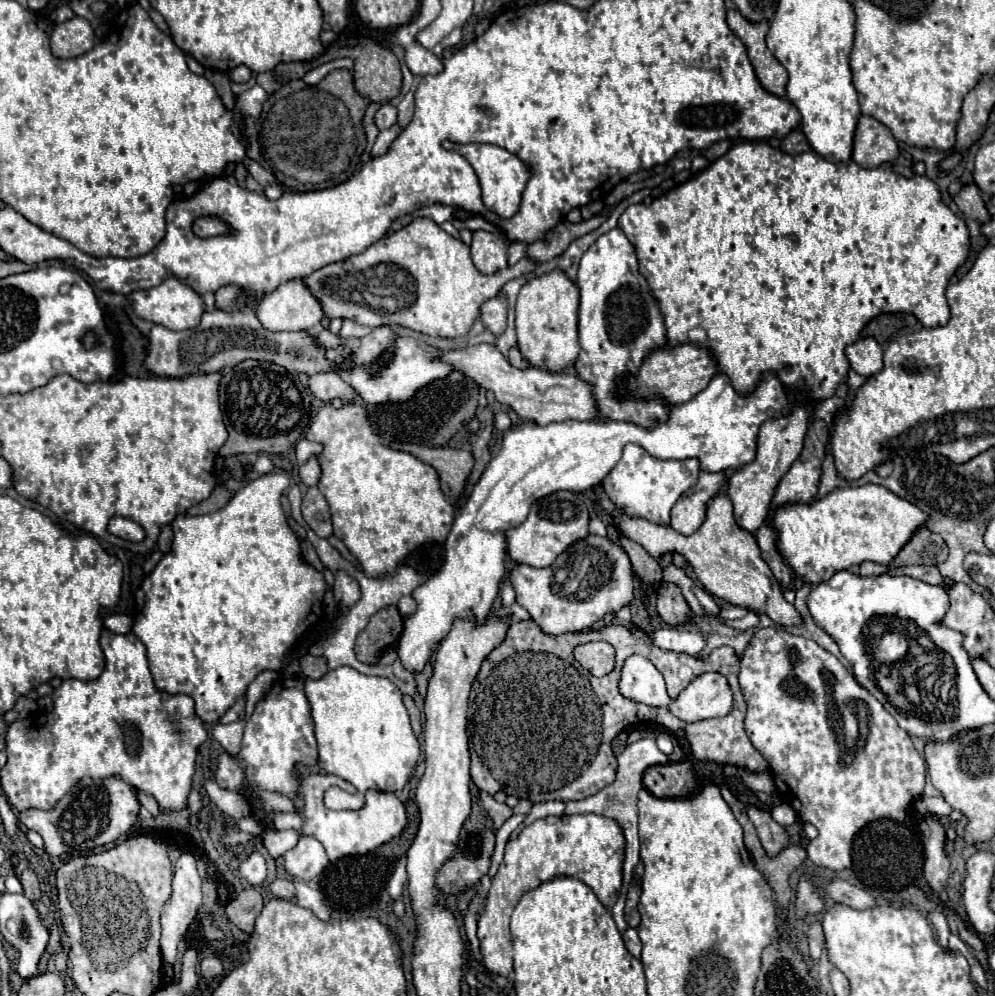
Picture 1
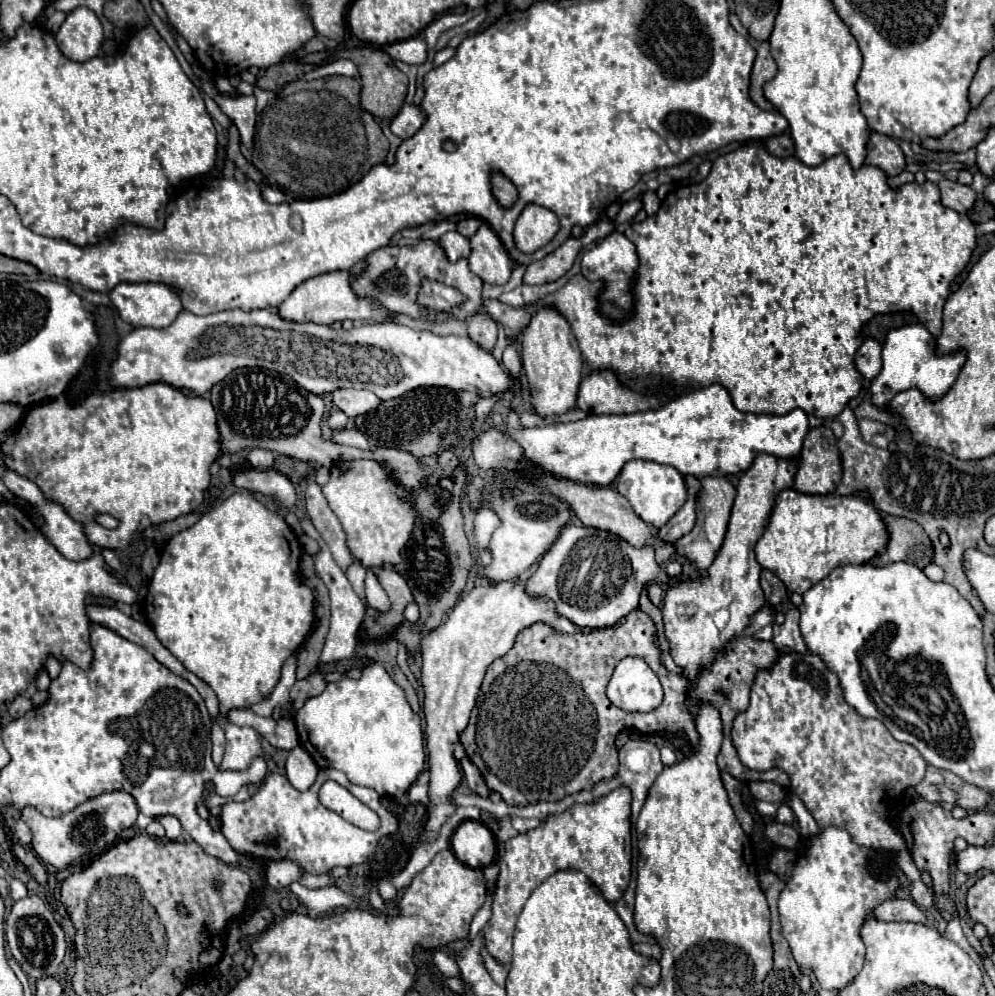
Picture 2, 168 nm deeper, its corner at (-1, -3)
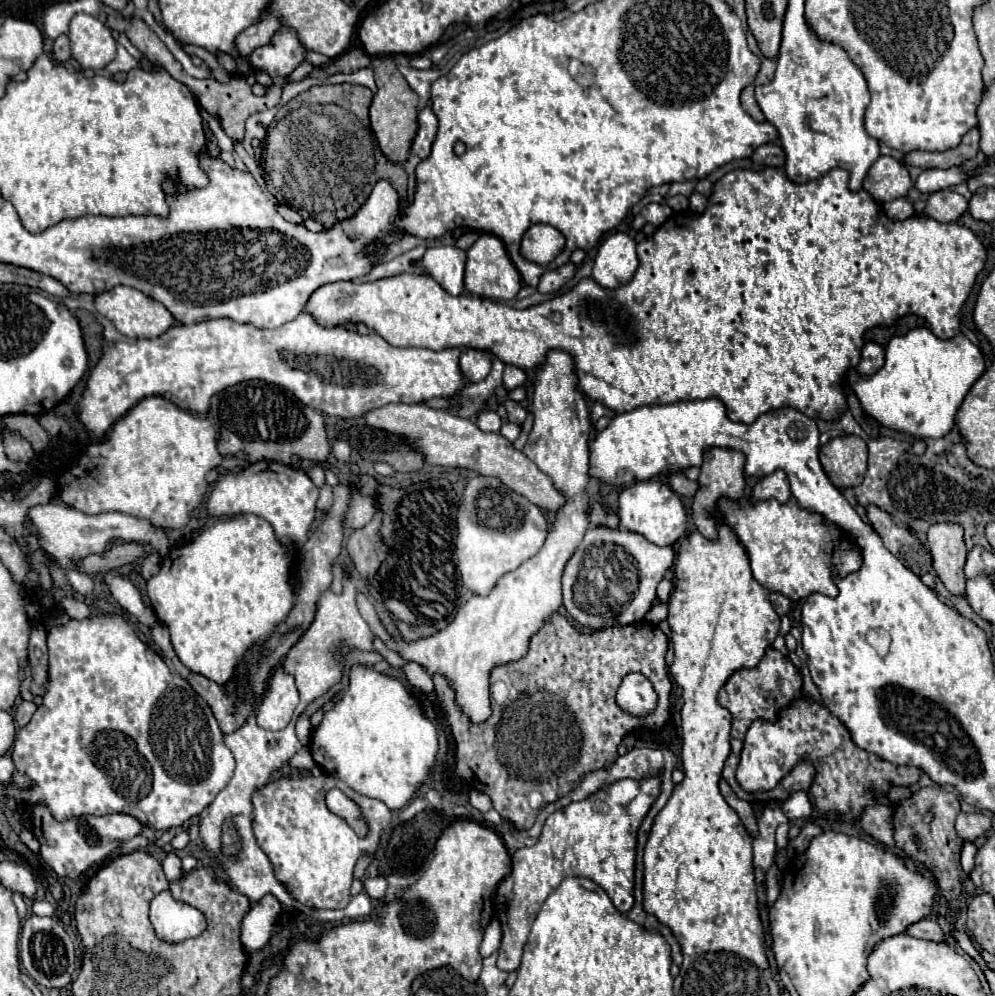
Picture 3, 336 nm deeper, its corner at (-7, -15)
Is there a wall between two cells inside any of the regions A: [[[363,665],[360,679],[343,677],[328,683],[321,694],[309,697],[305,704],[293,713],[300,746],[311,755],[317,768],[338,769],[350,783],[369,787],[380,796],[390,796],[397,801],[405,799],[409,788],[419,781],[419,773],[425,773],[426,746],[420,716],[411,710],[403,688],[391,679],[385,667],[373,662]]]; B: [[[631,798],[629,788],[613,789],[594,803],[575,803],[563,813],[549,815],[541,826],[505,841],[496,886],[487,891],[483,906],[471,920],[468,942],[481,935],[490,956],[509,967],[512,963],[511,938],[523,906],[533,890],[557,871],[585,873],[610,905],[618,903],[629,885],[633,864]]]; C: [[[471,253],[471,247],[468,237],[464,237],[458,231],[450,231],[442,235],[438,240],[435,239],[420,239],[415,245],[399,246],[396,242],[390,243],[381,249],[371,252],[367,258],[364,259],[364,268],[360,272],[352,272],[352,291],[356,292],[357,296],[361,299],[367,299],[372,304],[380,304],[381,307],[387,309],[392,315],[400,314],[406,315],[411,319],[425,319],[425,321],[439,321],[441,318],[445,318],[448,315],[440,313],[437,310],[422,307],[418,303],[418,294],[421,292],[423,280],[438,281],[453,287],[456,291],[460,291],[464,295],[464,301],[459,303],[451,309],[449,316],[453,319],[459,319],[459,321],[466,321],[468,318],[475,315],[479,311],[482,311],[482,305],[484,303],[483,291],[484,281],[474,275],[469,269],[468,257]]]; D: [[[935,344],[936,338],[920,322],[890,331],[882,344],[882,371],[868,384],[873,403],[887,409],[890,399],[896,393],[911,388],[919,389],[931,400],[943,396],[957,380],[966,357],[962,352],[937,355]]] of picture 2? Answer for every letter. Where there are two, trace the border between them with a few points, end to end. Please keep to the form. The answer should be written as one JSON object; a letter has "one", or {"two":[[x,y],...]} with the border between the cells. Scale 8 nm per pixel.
{"A":"one","B":{"two":[[492,890],[492,913],[483,926],[481,934]]},"C":{"two":[[438,239],[444,254],[449,259],[467,258]]},"D":"one"}

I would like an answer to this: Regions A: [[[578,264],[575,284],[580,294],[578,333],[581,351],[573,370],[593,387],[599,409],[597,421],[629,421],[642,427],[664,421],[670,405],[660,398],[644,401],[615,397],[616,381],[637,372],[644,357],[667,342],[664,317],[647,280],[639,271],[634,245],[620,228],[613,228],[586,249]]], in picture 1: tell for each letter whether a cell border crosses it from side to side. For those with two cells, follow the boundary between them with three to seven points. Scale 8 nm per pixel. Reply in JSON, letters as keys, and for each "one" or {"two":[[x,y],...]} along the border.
{"A":"one"}

